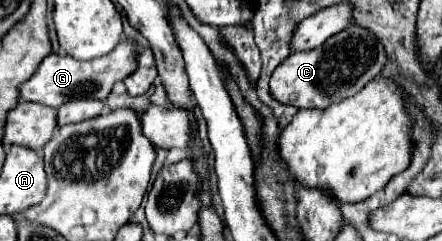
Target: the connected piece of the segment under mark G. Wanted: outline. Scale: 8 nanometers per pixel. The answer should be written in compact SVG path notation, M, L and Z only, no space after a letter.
M121 39L119 45L111 53L91 59L91 61L77 61L71 55L51 53L41 61L41 65L37 67L33 77L21 85L21 99L33 101L39 105L49 105L55 109L61 107L65 101L81 99L81 97L103 101L103 99L107 99L107 95L111 93L111 87L117 81L123 81L127 75L131 75L131 71L135 71L135 67L137 67L135 51L137 51L135 41Z

